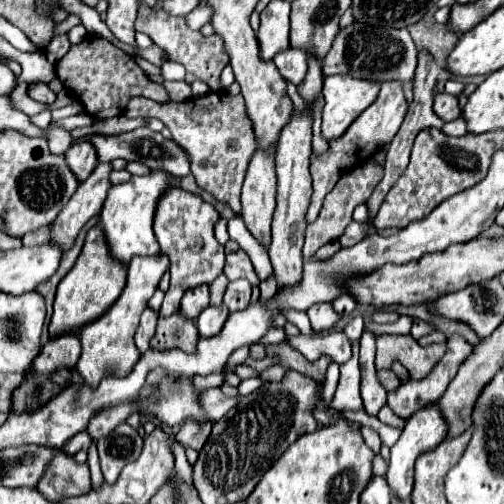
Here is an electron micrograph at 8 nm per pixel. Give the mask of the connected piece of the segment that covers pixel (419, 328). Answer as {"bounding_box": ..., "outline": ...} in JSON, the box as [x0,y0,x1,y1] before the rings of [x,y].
{"bounding_box":[409,320,435,340],"outline":[[[415,320],[415,322],[413,322],[413,326],[411,326],[411,332],[409,332],[409,334],[411,334],[415,340],[419,340],[421,336],[425,336],[425,334],[429,334],[429,332],[433,332],[433,330],[435,330],[435,328],[433,328],[433,326],[429,326],[427,322]]]}

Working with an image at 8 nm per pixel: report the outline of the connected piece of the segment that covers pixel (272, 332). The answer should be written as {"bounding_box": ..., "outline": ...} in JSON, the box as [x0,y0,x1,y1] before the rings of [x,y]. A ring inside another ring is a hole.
{"bounding_box":[259,328,285,346],"outline":[[[271,328],[260,340],[259,343],[263,346],[269,344],[279,344],[285,340],[284,328]]]}

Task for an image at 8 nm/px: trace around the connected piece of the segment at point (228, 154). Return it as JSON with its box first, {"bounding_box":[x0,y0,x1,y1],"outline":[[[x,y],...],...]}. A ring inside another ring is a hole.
{"bounding_box":[123,92,255,214],"outline":[[[209,92],[207,96],[167,104],[137,96],[127,104],[123,116],[145,116],[161,120],[169,128],[177,146],[181,146],[189,154],[191,174],[195,176],[197,186],[213,194],[219,202],[225,202],[233,210],[233,214],[241,214],[241,186],[247,174],[247,166],[255,154],[255,136],[245,114],[245,102],[241,96]]]}

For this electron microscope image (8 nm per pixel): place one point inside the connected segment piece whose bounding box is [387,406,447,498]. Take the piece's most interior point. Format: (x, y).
(427, 429)

